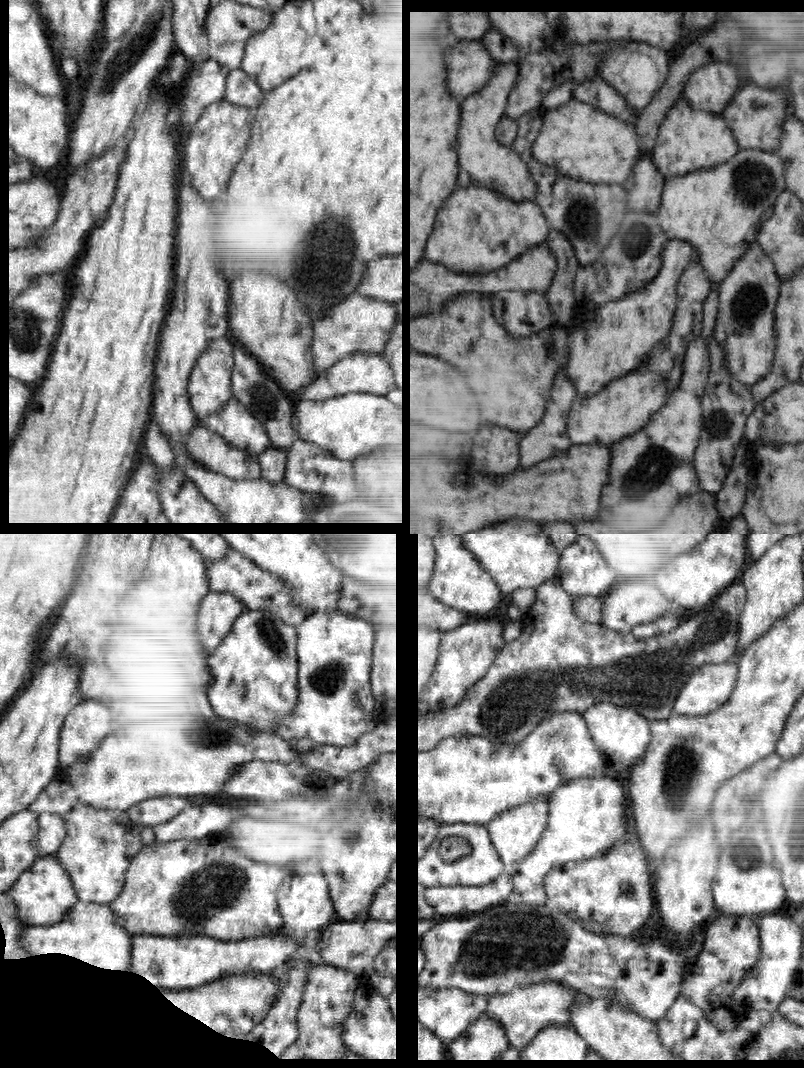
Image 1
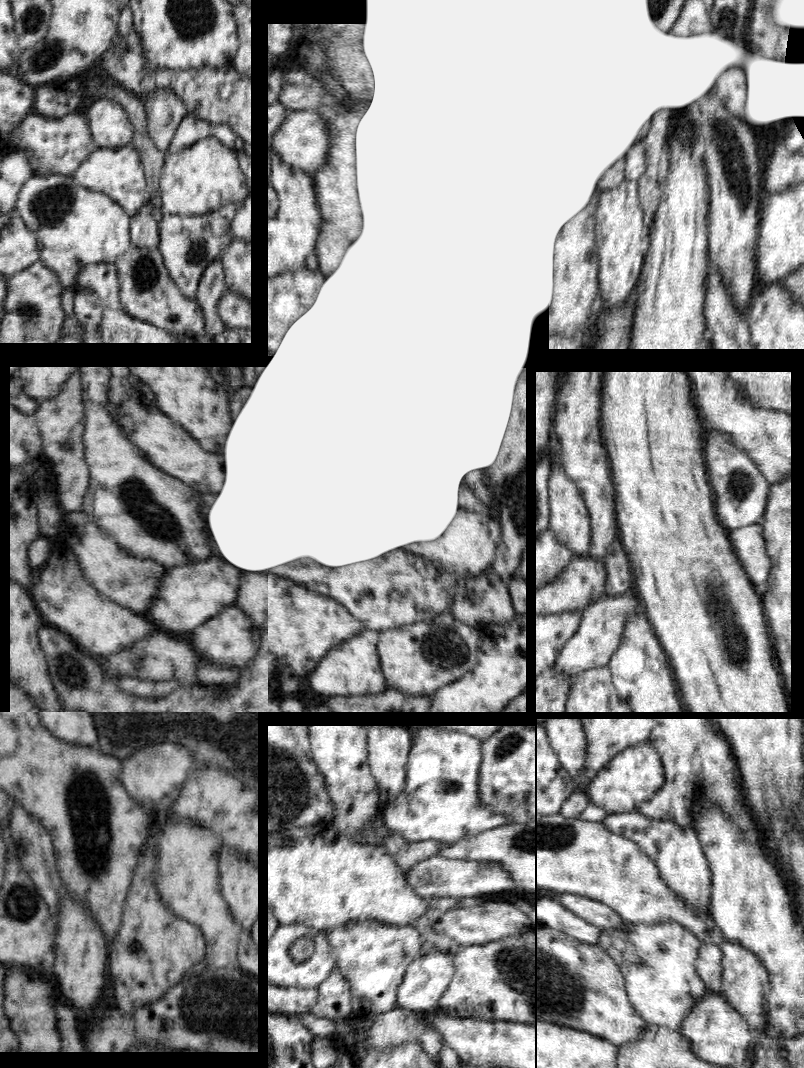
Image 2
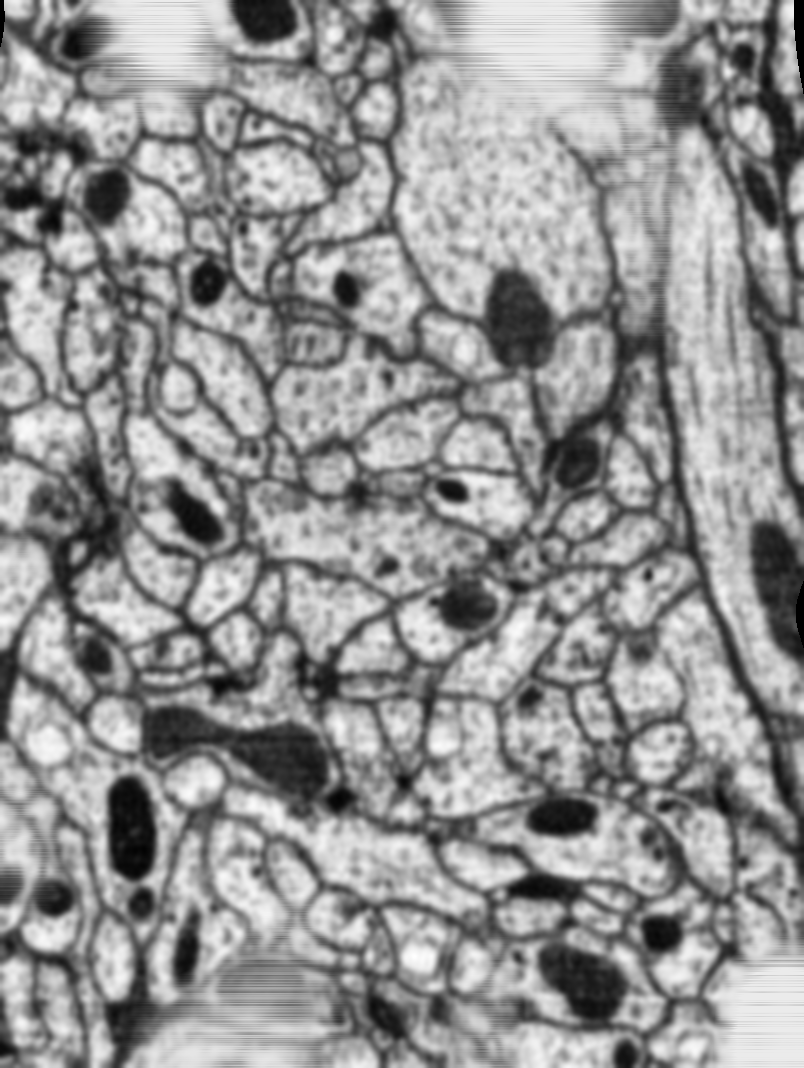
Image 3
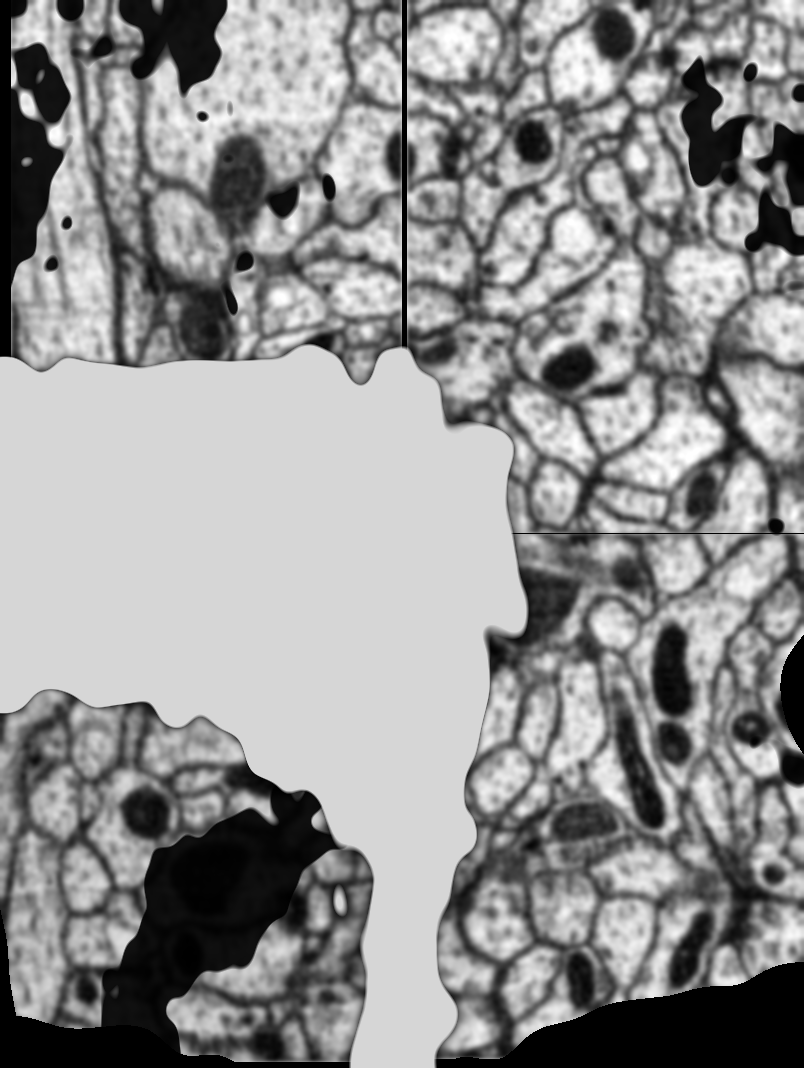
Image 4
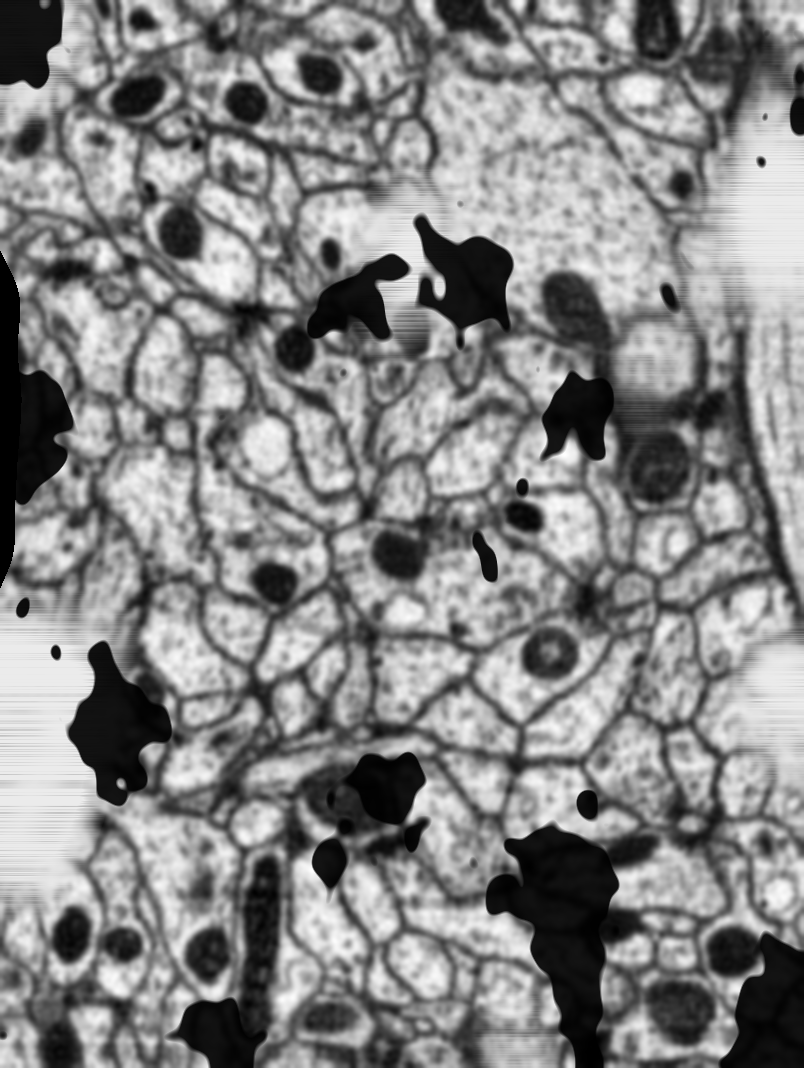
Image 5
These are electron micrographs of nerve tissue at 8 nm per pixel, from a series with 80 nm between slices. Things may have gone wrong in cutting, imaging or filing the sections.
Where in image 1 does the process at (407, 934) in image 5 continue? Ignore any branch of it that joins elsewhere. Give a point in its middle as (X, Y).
(483, 866)

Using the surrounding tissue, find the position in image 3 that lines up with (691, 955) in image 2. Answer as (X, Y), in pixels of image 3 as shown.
(707, 922)

